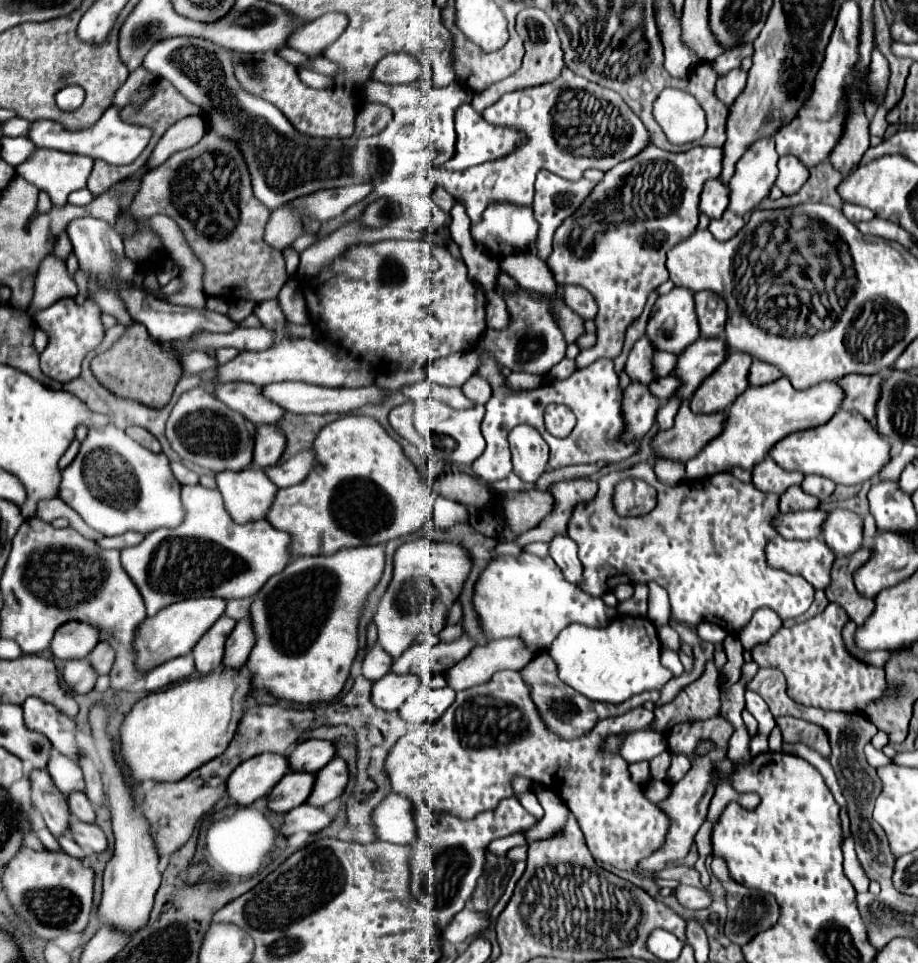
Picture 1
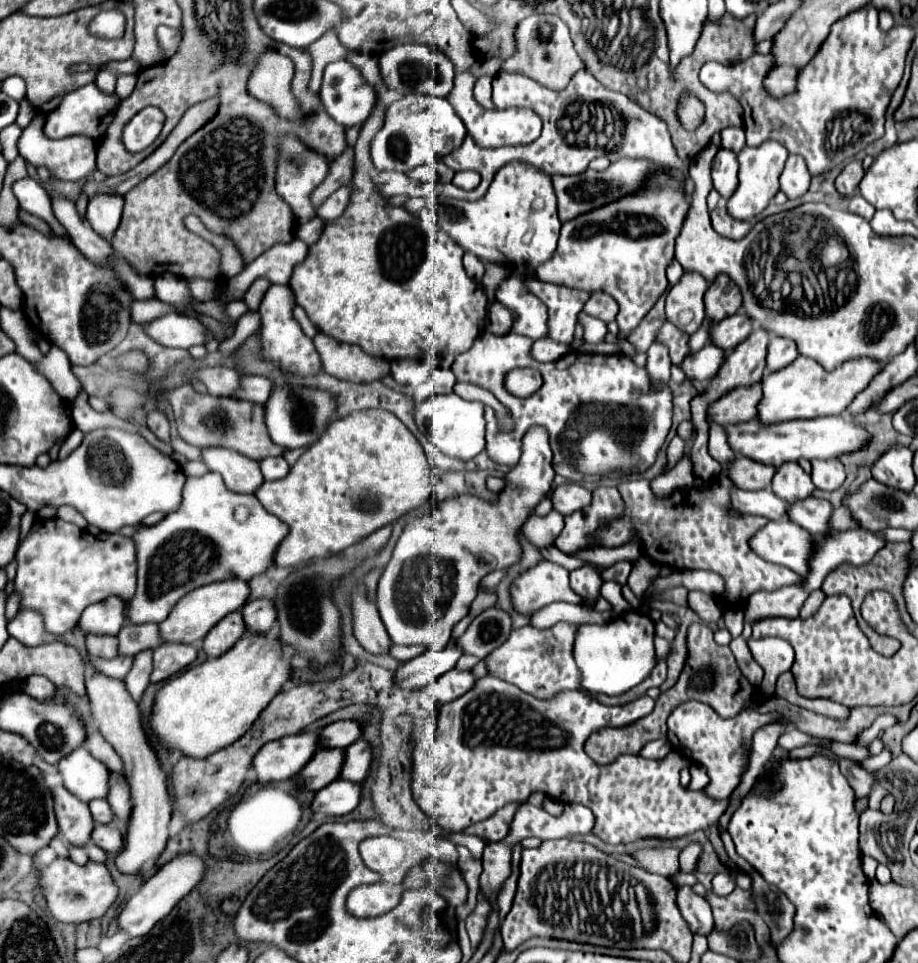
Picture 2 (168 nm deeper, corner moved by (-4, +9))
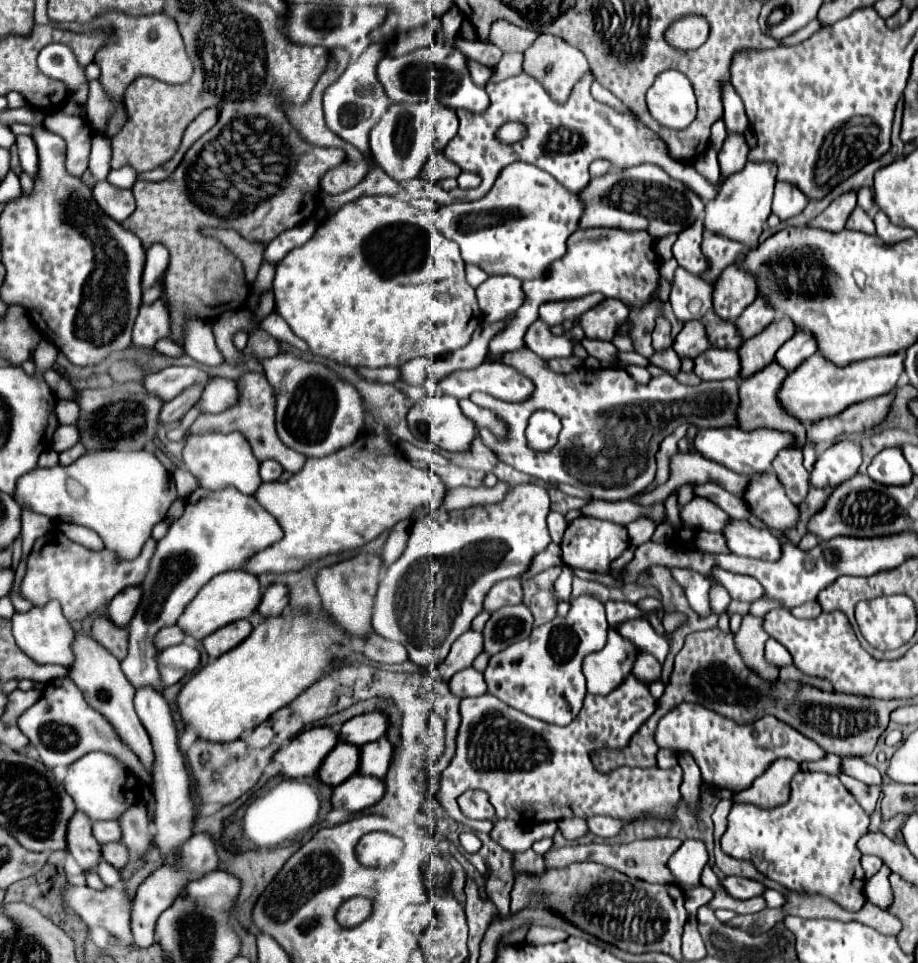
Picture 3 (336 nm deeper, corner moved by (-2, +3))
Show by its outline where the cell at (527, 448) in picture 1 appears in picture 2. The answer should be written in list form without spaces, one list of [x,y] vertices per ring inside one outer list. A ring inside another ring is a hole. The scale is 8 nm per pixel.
[[[531,426],[523,440],[521,440],[521,460],[515,468],[511,468],[505,476],[507,488],[499,494],[495,502],[481,500],[477,496],[457,496],[449,498],[421,518],[415,518],[411,524],[405,526],[403,534],[399,536],[399,542],[395,546],[395,552],[389,560],[389,564],[383,570],[383,576],[379,578],[377,588],[377,608],[383,616],[383,624],[393,640],[393,644],[425,644],[427,648],[441,650],[451,640],[451,628],[469,612],[469,604],[477,596],[477,584],[479,580],[493,572],[503,570],[519,560],[521,548],[517,542],[521,524],[531,516],[531,510],[535,504],[539,504],[547,492],[551,490],[555,470],[551,464],[551,446],[549,436],[543,426]]]

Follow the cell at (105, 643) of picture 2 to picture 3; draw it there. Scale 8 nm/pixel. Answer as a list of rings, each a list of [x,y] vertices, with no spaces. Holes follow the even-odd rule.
[[[95,616],[91,636],[101,642],[101,646],[105,646],[113,656],[117,656],[117,660],[123,660],[127,656],[129,630],[115,626],[107,616]]]

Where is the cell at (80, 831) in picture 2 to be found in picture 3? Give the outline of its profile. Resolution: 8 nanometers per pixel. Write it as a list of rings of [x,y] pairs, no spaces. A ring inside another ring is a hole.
[[[75,812],[73,820],[69,822],[67,848],[83,872],[95,870],[101,860],[101,844],[97,844],[97,840],[93,838],[91,820],[83,812]]]

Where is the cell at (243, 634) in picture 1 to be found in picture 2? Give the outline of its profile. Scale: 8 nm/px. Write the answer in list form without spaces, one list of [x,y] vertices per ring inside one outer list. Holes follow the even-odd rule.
[[[253,600],[247,602],[241,610],[245,626],[253,634],[267,634],[275,624],[275,608],[271,600]]]

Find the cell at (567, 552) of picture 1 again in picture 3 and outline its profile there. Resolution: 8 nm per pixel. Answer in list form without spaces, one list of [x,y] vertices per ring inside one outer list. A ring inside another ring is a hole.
[[[579,596],[571,602],[567,616],[559,616],[533,630],[529,640],[511,644],[491,658],[485,682],[489,694],[503,700],[507,706],[525,712],[537,720],[567,726],[579,714],[587,694],[585,676],[581,672],[583,658],[599,652],[607,644],[605,606],[593,596]]]

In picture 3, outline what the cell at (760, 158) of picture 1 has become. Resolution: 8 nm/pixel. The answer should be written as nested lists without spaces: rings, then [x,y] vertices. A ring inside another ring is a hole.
[[[747,162],[741,172],[727,176],[717,198],[705,206],[705,230],[741,242],[747,248],[757,248],[759,236],[767,228],[767,218],[771,214],[775,174],[777,168],[773,168],[773,164]]]

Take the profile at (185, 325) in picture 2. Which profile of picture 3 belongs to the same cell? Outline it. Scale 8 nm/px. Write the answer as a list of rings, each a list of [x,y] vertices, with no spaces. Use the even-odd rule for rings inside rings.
[[[161,298],[153,304],[141,304],[133,328],[133,344],[139,348],[153,348],[159,338],[169,338],[169,312]]]

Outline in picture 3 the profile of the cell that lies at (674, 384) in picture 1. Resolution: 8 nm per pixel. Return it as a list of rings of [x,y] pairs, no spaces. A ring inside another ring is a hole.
[[[711,348],[695,358],[695,374],[701,380],[725,380],[725,378],[739,378],[741,364],[737,350],[723,350]]]

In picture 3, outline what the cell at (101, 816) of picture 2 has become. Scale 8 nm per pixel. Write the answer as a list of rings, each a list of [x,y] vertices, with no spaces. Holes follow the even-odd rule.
[[[115,820],[109,822],[93,822],[93,836],[99,844],[121,842],[121,826]]]

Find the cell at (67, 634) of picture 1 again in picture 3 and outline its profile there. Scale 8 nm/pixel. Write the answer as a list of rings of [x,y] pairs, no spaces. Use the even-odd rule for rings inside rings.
[[[127,586],[123,592],[119,592],[107,606],[107,614],[113,620],[113,624],[121,624],[129,626],[139,602],[143,596],[143,588],[141,586]]]

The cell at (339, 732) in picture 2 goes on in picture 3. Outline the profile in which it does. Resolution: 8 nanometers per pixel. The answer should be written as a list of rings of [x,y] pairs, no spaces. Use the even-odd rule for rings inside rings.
[[[383,712],[361,714],[357,718],[347,720],[341,726],[341,740],[349,742],[349,744],[363,746],[367,742],[375,742],[381,736],[385,736],[387,728],[389,728],[389,720]]]

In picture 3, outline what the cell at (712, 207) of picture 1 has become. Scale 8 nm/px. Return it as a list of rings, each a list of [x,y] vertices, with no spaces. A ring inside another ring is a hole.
[[[729,134],[723,142],[723,148],[719,152],[719,164],[721,164],[721,174],[729,176],[733,172],[739,172],[745,162],[747,162],[749,146],[745,142],[743,134]]]

